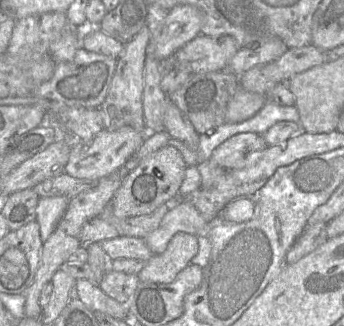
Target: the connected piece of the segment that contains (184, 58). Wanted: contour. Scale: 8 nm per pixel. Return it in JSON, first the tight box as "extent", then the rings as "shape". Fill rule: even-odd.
{"extent":[162,34,238,74],"shape":[[[199,34],[174,52],[162,64],[166,65],[166,68],[187,69],[192,74],[228,70],[228,64],[238,50],[236,40],[230,35],[210,37]]]}

